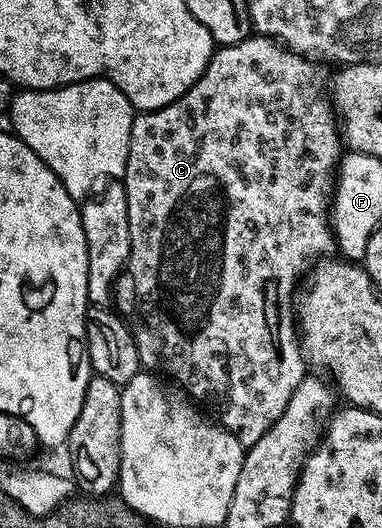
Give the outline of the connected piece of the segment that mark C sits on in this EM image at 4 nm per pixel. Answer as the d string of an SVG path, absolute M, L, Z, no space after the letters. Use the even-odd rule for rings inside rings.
M252 34L238 44L219 47L202 77L176 102L157 108L154 112L138 112L132 122L124 175L132 246L124 272L127 277L130 275L134 300L124 301L121 311L134 336L141 367L163 377L171 376L176 383L182 384L181 391L191 401L199 405L207 404L215 412L213 415L217 423L230 431L241 442L243 449L250 448L260 442L264 434L268 434L280 414L284 414L292 394L296 394L296 386L300 386L300 382L308 375L296 323L294 287L302 275L303 279L315 265L333 257L336 252L334 229L330 227L329 215L332 181L336 176L338 161L344 155L344 141L336 113L328 99L327 77L325 80L318 68L321 67L315 61L283 48L277 40Z

